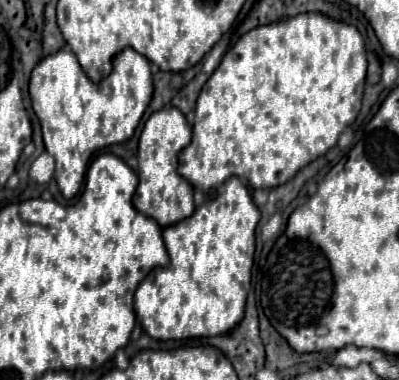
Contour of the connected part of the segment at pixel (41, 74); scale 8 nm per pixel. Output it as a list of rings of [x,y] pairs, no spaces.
[[[62,49],[44,57],[30,77],[32,109],[42,125],[46,151],[56,159],[56,183],[64,199],[80,193],[88,163],[94,153],[108,145],[128,141],[140,125],[154,93],[150,63],[134,49],[114,57],[112,73],[100,83],[92,83],[82,71],[76,55]]]

